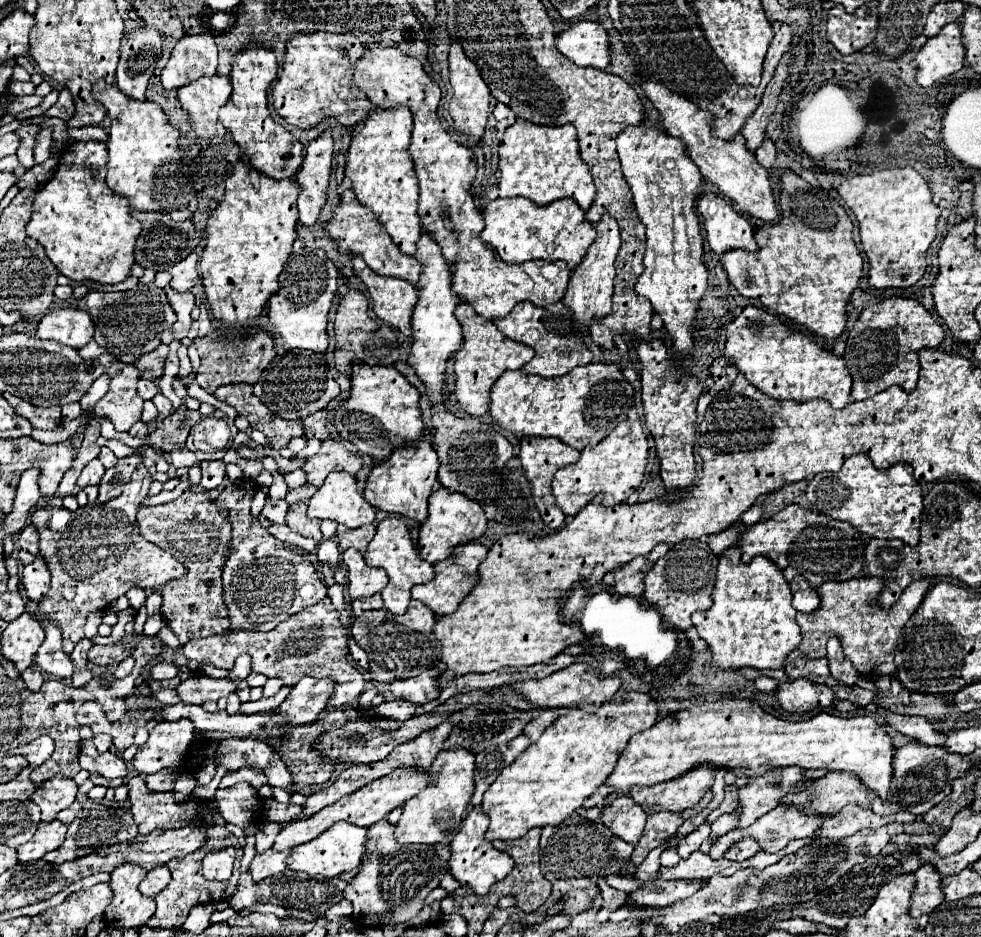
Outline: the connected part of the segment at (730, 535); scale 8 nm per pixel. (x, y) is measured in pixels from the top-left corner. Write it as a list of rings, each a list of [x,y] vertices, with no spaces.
[[[740,526],[728,528],[728,530],[724,530],[724,532],[716,534],[716,536],[708,536],[708,546],[716,556],[720,556],[728,546],[738,542],[738,534],[740,534]]]

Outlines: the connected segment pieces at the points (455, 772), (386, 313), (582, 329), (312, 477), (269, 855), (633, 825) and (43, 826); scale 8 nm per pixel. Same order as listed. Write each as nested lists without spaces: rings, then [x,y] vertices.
[[[444,750],[432,762],[432,784],[402,804],[402,816],[396,824],[396,840],[400,844],[438,844],[450,830],[460,826],[470,798],[474,794],[474,754],[468,750]]]
[[[354,256],[352,264],[354,264],[354,274],[370,290],[374,314],[392,328],[396,328],[398,332],[402,332],[404,336],[410,336],[410,316],[418,300],[416,288],[408,280],[380,276],[372,272],[362,260],[362,256]]]
[[[604,212],[604,216],[596,222],[598,236],[590,244],[588,252],[584,254],[582,262],[572,270],[572,278],[568,282],[568,290],[564,296],[564,304],[568,306],[574,322],[576,322],[576,338],[582,338],[594,322],[604,320],[608,312],[612,312],[612,286],[614,286],[614,260],[620,250],[620,230],[618,222],[610,212]]]
[[[324,440],[320,446],[320,452],[312,458],[308,458],[302,466],[302,470],[308,474],[308,484],[320,486],[330,472],[342,470],[348,474],[356,474],[362,468],[362,458],[354,452],[350,452],[342,442],[336,440]]]
[[[274,848],[270,850],[264,850],[262,854],[254,854],[254,860],[250,864],[250,876],[254,882],[260,882],[268,876],[274,876],[274,874],[280,874],[282,870],[286,870],[286,858],[290,856],[288,850],[284,852],[276,852]]]
[[[618,796],[612,804],[604,806],[602,822],[622,840],[636,844],[646,824],[646,812],[630,796]]]
[[[60,820],[40,822],[40,828],[32,836],[32,840],[18,848],[18,860],[20,862],[40,860],[46,852],[52,852],[52,850],[60,848],[60,844],[66,838],[66,830],[68,830],[68,826]]]

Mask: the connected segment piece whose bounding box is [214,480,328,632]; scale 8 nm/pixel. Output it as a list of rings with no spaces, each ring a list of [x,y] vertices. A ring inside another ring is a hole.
[[[238,480],[224,488],[214,500],[216,506],[228,512],[232,524],[230,552],[222,568],[224,582],[224,604],[228,608],[228,618],[234,630],[272,630],[282,620],[282,616],[292,616],[320,602],[326,596],[326,584],[322,584],[314,566],[298,552],[290,550],[284,542],[276,540],[260,522],[250,514],[252,496],[258,484],[252,480]]]

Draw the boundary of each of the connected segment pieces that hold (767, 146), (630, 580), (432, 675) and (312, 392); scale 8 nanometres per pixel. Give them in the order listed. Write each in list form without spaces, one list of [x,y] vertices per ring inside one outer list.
[[[766,138],[764,144],[762,144],[762,148],[756,150],[754,156],[756,156],[756,160],[758,160],[764,168],[772,168],[772,166],[774,166],[774,160],[776,160],[776,146],[774,146],[774,142],[772,142],[770,138]]]
[[[658,544],[658,548],[654,548],[648,556],[638,556],[632,562],[628,562],[628,566],[624,564],[616,568],[614,590],[622,596],[640,596],[644,592],[644,576],[648,574],[652,564],[668,552],[668,548],[668,544]]]
[[[432,668],[432,670],[424,670],[416,678],[392,682],[390,692],[394,694],[394,698],[408,700],[408,702],[414,702],[414,704],[426,704],[426,702],[430,702],[438,696],[438,692],[436,692],[436,672],[440,672],[440,670]]]
[[[282,350],[254,384],[254,394],[280,418],[300,420],[314,414],[316,410],[326,408],[326,404],[340,394],[340,388],[330,374],[324,354]]]

